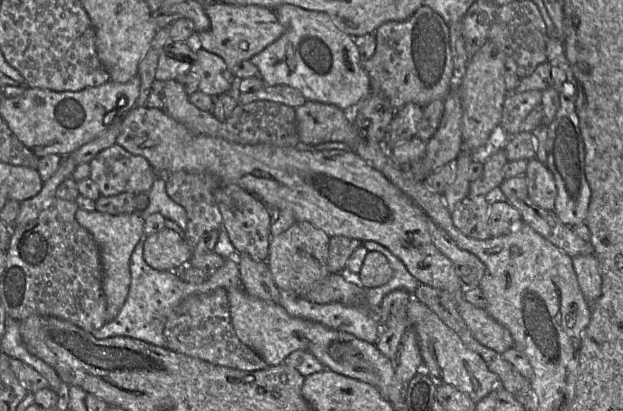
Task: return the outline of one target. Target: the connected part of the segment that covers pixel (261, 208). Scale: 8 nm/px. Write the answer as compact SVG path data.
M222 185L212 191L212 195L220 213L222 215L222 229L228 234L228 237L239 255L248 255L256 261L267 261L269 254L269 243L271 239L271 209L260 199L236 185Z

